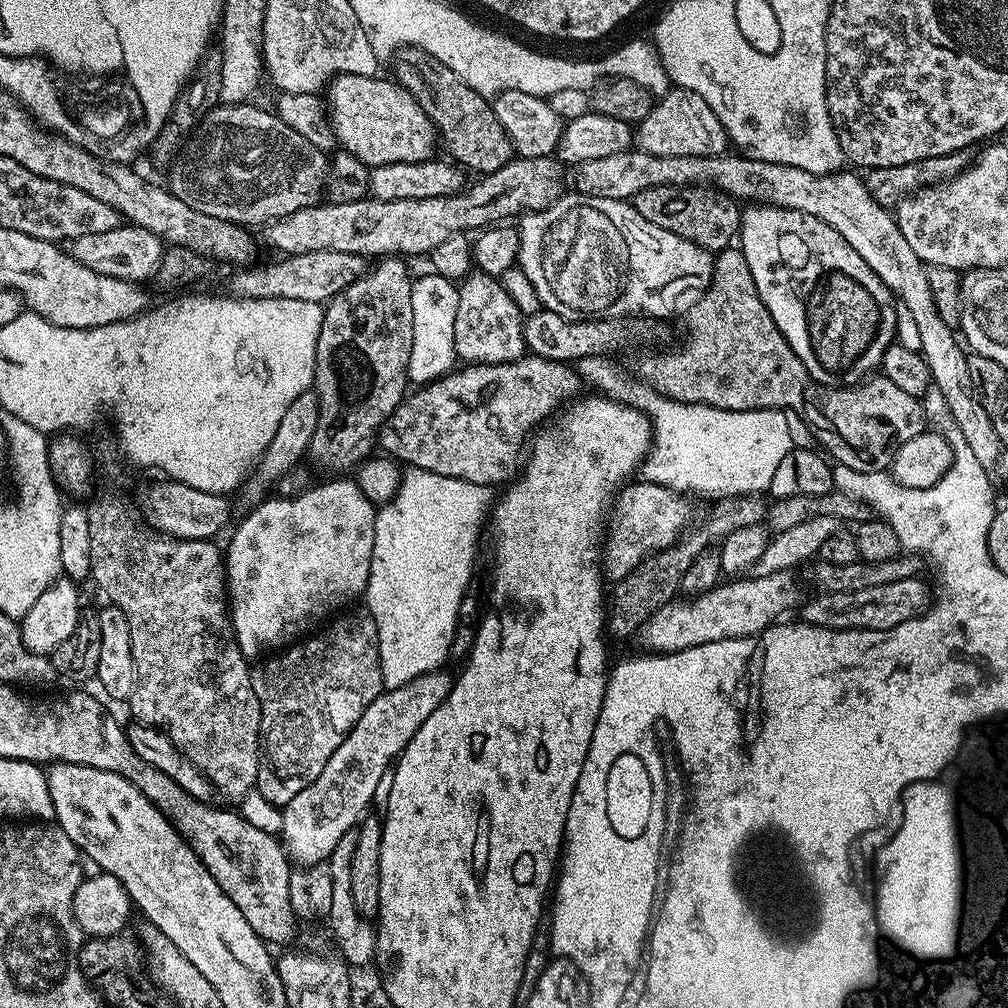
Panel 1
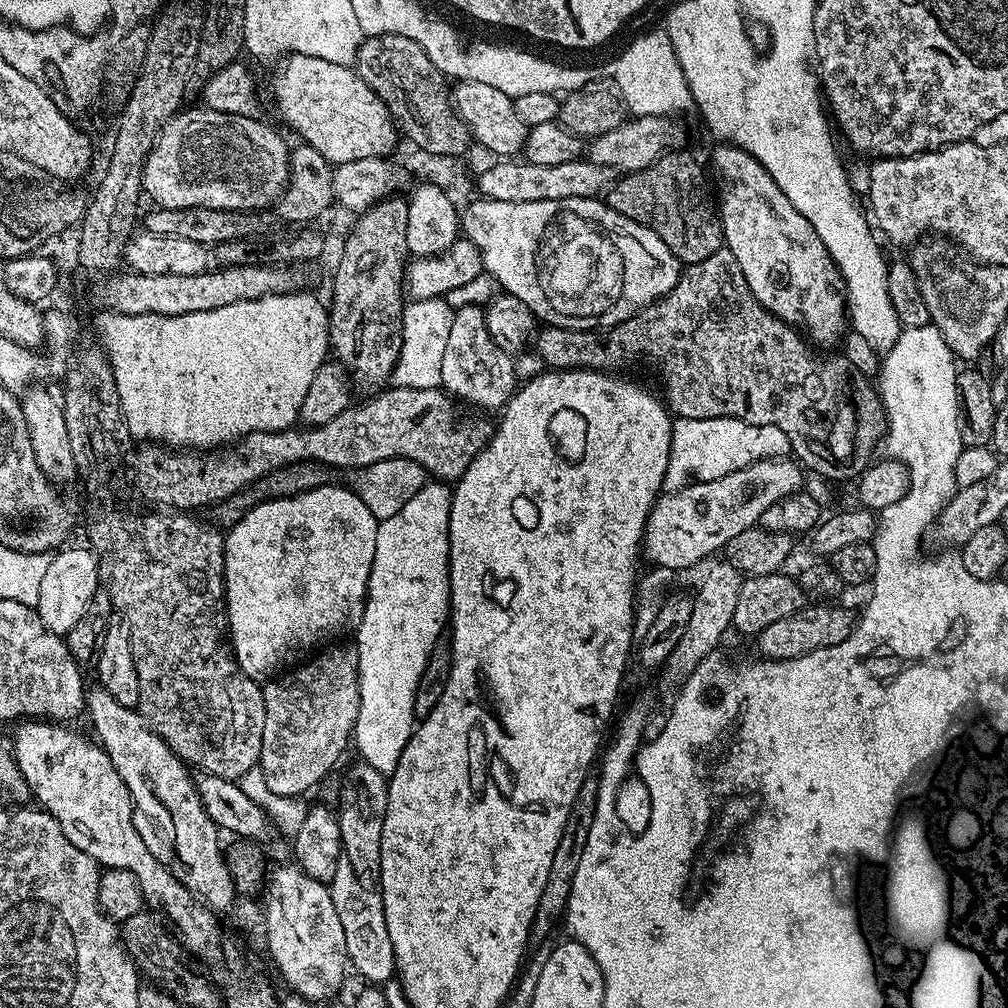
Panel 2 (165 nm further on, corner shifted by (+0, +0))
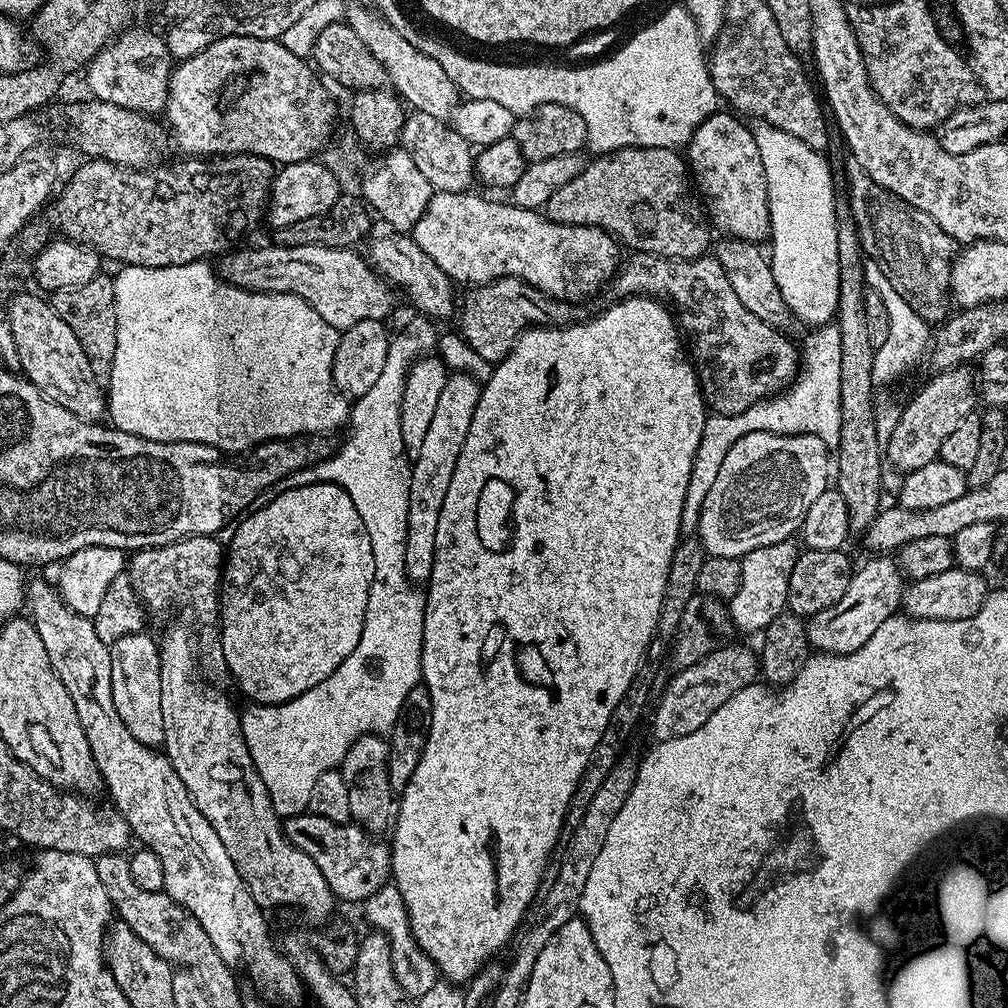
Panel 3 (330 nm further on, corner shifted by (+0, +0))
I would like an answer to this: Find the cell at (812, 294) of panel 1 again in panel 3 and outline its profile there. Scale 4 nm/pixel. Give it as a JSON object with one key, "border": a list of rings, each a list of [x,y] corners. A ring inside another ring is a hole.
{"border":[[[717,110],[702,121],[686,145],[686,160],[715,227],[717,224],[729,237],[760,242],[770,232],[768,182],[762,154],[753,129],[748,129],[739,115],[728,112]]]}

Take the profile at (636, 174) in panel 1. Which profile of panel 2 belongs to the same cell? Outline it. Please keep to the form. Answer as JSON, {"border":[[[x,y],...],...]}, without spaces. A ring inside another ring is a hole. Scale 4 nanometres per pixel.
{"border":[[[577,158],[554,166],[541,166],[519,160],[498,160],[476,180],[476,188],[485,199],[500,202],[560,201],[562,198],[597,197],[611,183],[613,171]]]}

